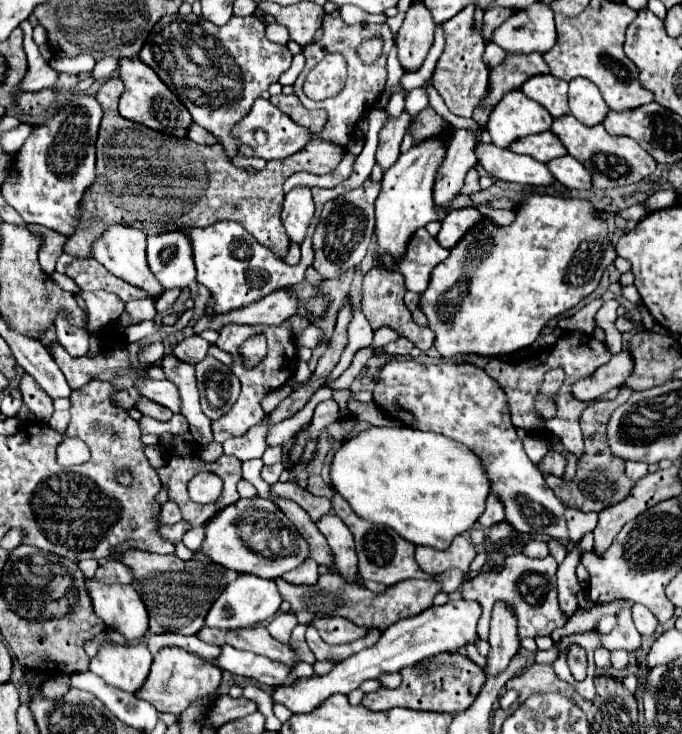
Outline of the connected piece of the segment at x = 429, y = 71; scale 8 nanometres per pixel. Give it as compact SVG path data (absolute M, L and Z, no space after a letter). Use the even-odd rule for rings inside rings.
M437 25L434 33L434 43L419 71L403 75L401 85L404 89L410 91L411 89L421 87L431 79L436 63L441 56L444 47L445 34L442 25Z

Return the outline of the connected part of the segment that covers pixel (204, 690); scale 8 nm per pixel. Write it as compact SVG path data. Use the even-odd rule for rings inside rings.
M165 647L161 649L151 665L151 673L141 689L137 693L139 699L149 701L157 711L167 711L173 715L181 715L191 703L215 693L221 687L223 671L215 665L205 665L205 661L181 647Z

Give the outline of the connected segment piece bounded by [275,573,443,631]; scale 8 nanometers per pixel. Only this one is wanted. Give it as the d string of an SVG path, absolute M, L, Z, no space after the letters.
M335 573L321 575L315 585L293 585L281 577L275 579L275 585L277 585L283 601L291 603L291 611L297 615L299 623L309 625L315 619L337 615L337 617L345 617L345 619L353 621L359 627L381 629L381 631L387 629L389 625L393 625L395 621L399 621L401 617L411 617L413 613L425 611L429 605L433 605L433 597L443 589L443 583L437 579L425 579L425 581L407 579L407 581L401 581L401 583L389 587L385 593L377 595L359 583L347 583L345 579L341 579Z

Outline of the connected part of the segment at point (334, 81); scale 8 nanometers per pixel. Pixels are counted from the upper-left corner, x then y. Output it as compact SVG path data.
M333 53L329 57L325 57L307 75L307 81L305 81L303 89L315 101L337 95L341 91L341 85L345 85L345 73L347 73L345 59L339 53Z

